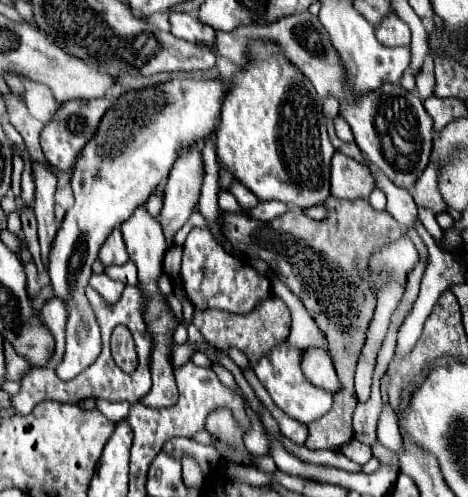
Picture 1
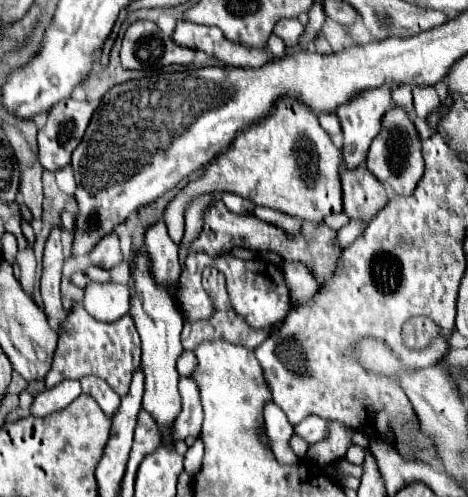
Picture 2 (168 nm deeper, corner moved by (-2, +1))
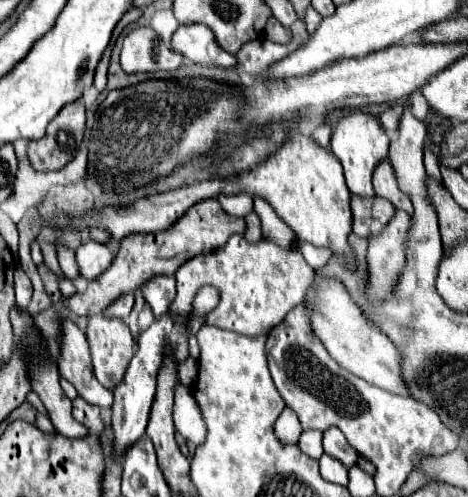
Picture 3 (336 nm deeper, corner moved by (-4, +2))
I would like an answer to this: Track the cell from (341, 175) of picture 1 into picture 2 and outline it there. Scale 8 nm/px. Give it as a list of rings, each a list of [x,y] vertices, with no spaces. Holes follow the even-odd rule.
[[[345,164],[339,170],[341,188],[343,188],[343,210],[349,218],[371,220],[385,204],[387,190],[369,174],[365,166],[357,166],[357,170],[345,170]]]

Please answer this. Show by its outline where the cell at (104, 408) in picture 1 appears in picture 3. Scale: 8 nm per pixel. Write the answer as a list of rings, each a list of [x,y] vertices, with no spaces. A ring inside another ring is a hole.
[[[63,319],[63,337],[59,341],[59,373],[65,377],[77,393],[87,399],[91,405],[97,407],[111,407],[113,405],[113,393],[103,387],[91,369],[91,357],[89,357],[89,345],[85,335],[77,329],[77,325],[69,319]]]

